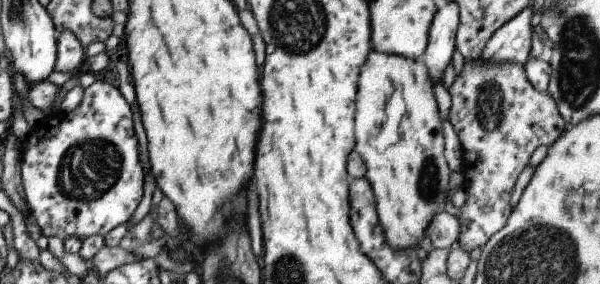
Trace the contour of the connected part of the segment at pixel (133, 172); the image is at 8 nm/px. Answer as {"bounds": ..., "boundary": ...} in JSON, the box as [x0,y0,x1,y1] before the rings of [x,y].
{"bounds":[20,80,145,241],"boundary":[[[107,80],[95,81],[84,88],[82,102],[75,110],[63,112],[57,109],[44,115],[22,142],[20,176],[26,190],[26,204],[42,235],[56,236],[63,241],[70,237],[83,241],[92,235],[106,236],[112,228],[129,222],[144,195],[145,175],[138,157],[131,106],[118,87]]]}

